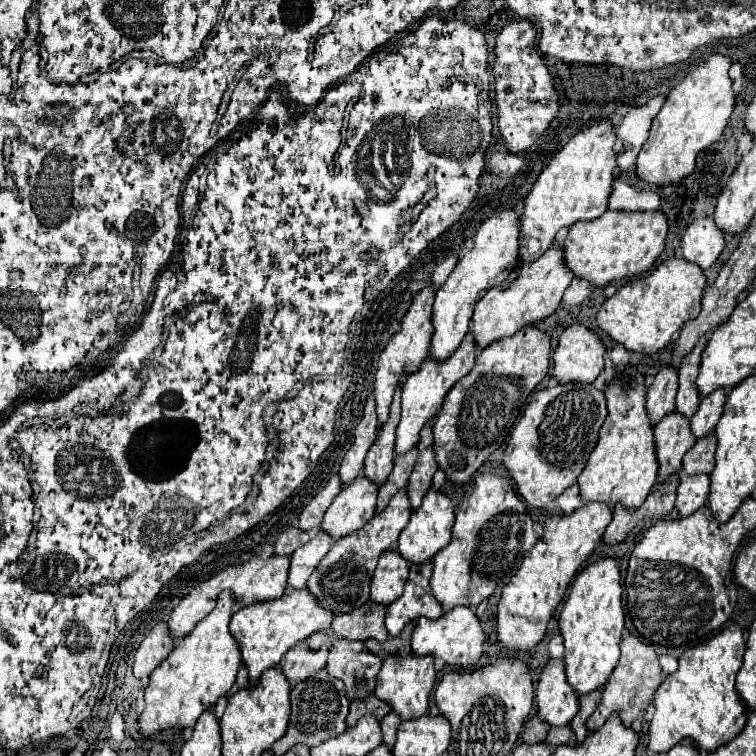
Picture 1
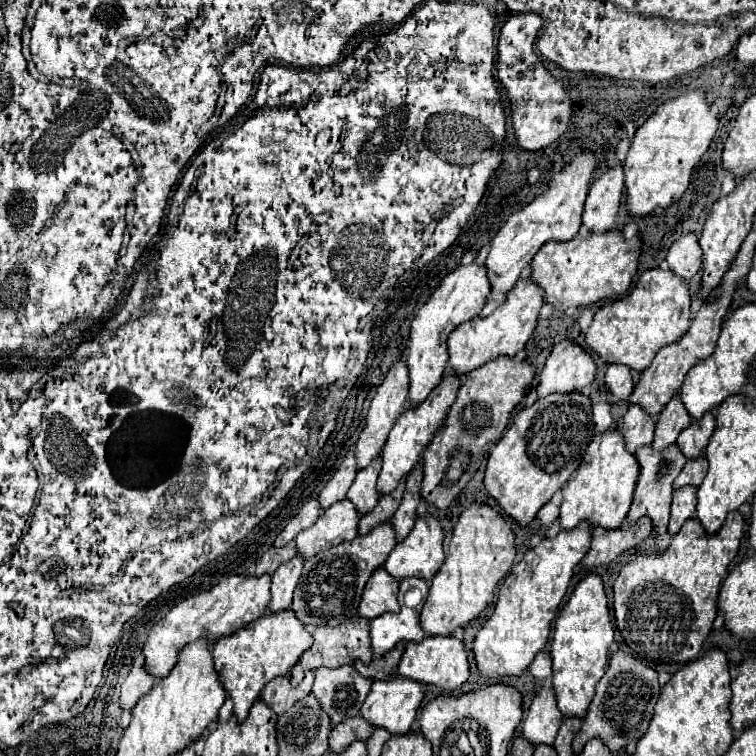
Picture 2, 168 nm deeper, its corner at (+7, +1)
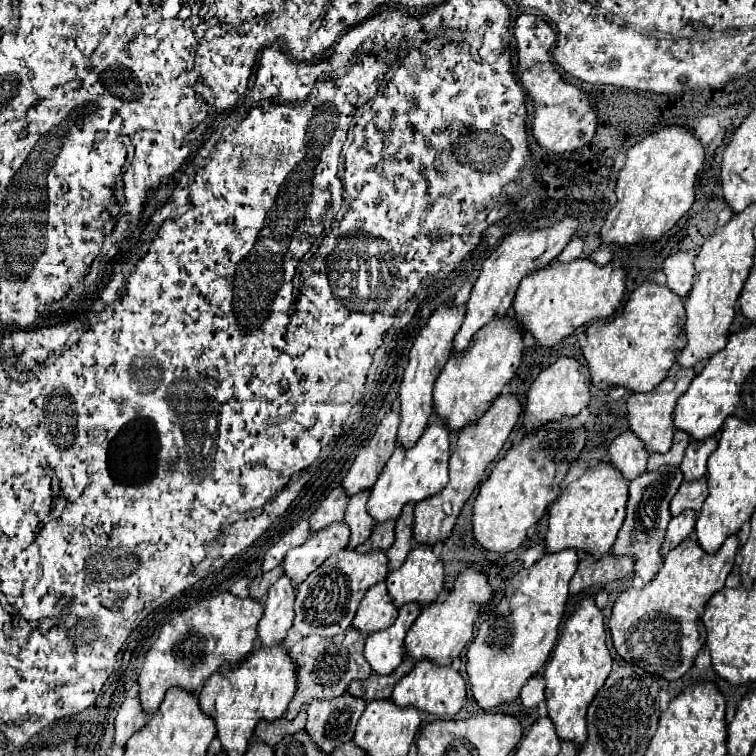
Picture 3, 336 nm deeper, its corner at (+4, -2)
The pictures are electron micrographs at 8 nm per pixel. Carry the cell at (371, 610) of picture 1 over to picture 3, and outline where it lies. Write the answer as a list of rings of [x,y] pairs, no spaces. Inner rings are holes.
[[[349,627],[345,633],[339,633],[335,637],[321,637],[321,635],[309,635],[301,639],[297,645],[291,647],[293,659],[297,661],[297,671],[299,671],[299,687],[287,705],[287,719],[293,719],[301,705],[311,703],[313,699],[325,699],[325,697],[337,697],[341,695],[353,679],[367,679],[371,675],[371,667],[363,657],[363,647],[365,647],[365,635]]]

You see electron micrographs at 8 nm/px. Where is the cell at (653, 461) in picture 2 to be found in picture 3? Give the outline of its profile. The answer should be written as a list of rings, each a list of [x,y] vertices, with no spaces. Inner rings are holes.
[[[667,465],[667,467],[659,467],[657,471],[641,473],[629,485],[627,517],[625,517],[625,523],[623,523],[611,551],[615,555],[633,555],[637,559],[635,561],[635,575],[639,575],[645,583],[651,581],[657,575],[657,571],[659,571],[659,567],[663,563],[661,545],[663,545],[665,531],[667,531],[669,519],[671,519],[669,503],[671,503],[673,495],[677,493],[681,481],[683,481],[681,469]]]

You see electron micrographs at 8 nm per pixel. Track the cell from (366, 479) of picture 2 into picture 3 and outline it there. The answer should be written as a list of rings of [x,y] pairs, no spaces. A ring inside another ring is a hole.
[[[369,489],[359,491],[349,499],[347,511],[345,511],[345,523],[351,527],[351,541],[349,547],[357,547],[359,543],[367,541],[371,535],[371,529],[375,525],[373,517],[367,511],[367,499],[369,499]]]

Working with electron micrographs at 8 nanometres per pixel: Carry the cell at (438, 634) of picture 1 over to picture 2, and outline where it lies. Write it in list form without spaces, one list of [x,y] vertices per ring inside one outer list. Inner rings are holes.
[[[434,636],[434,638],[424,638],[420,644],[408,644],[406,652],[400,660],[398,674],[408,680],[416,680],[420,684],[432,684],[440,688],[444,694],[458,692],[458,688],[468,680],[468,658],[464,652],[462,640],[456,638],[444,638],[444,636]]]

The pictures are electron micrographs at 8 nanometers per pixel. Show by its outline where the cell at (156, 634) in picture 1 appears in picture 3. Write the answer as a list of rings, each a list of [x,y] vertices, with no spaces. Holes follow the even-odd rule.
[[[129,695],[123,701],[123,705],[115,717],[115,743],[125,745],[127,739],[133,735],[133,731],[141,729],[145,721],[147,721],[147,713],[141,707],[139,695],[133,695],[133,697]]]

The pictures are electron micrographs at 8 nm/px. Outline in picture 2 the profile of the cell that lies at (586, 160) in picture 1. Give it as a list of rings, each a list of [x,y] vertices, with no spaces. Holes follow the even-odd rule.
[[[582,152],[578,154],[572,164],[568,164],[562,172],[556,172],[548,184],[548,188],[530,204],[526,204],[522,210],[514,212],[506,224],[500,228],[500,232],[492,238],[488,258],[484,262],[488,270],[490,280],[490,296],[486,298],[486,306],[478,312],[478,318],[484,318],[492,314],[504,300],[510,288],[526,274],[526,268],[530,266],[534,254],[550,240],[554,242],[568,242],[576,236],[576,232],[582,226],[582,210],[584,200],[588,194],[588,182],[592,178],[592,172],[596,168],[594,154]]]

